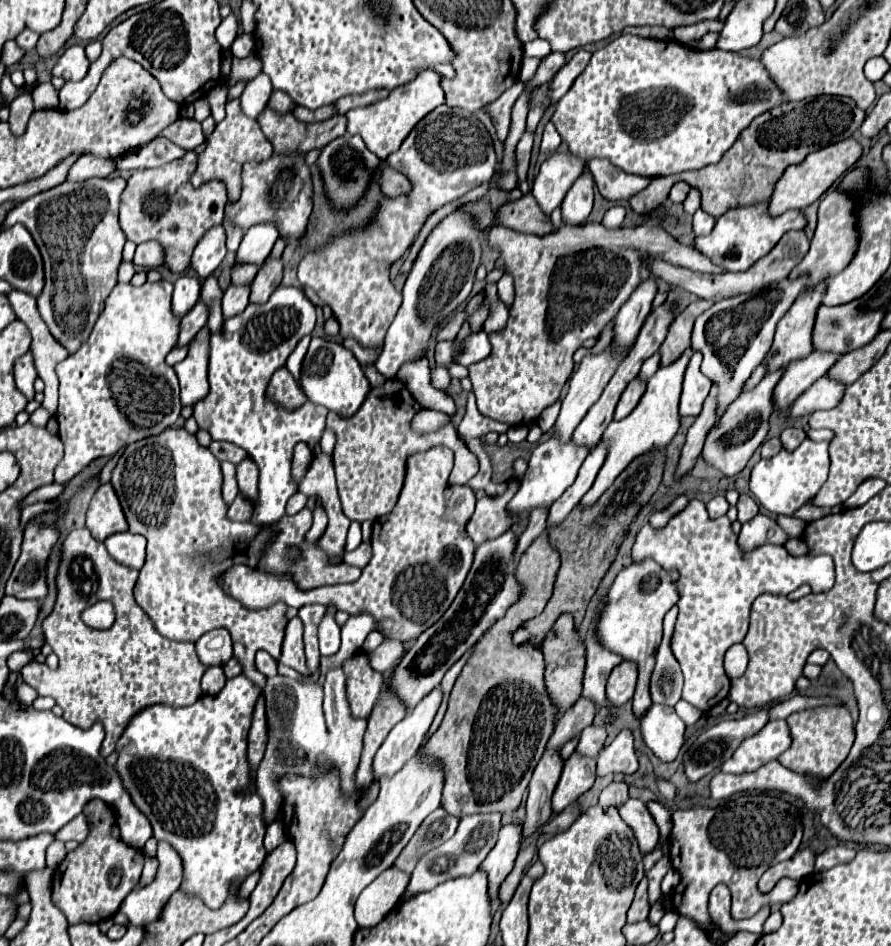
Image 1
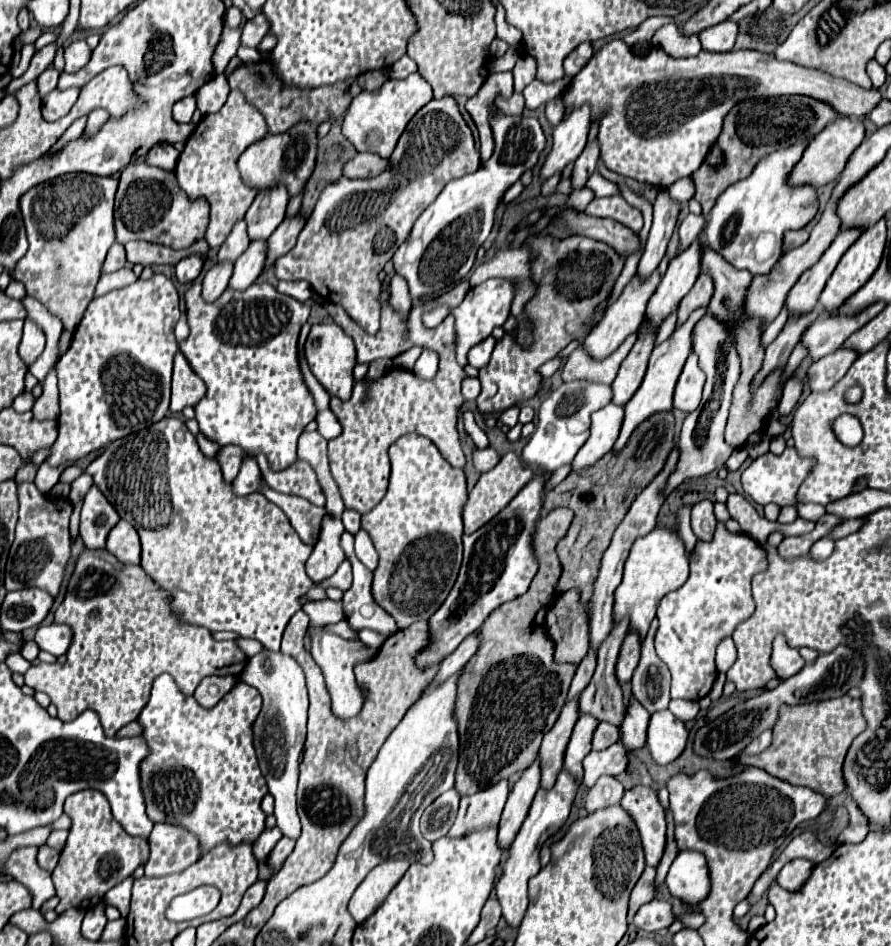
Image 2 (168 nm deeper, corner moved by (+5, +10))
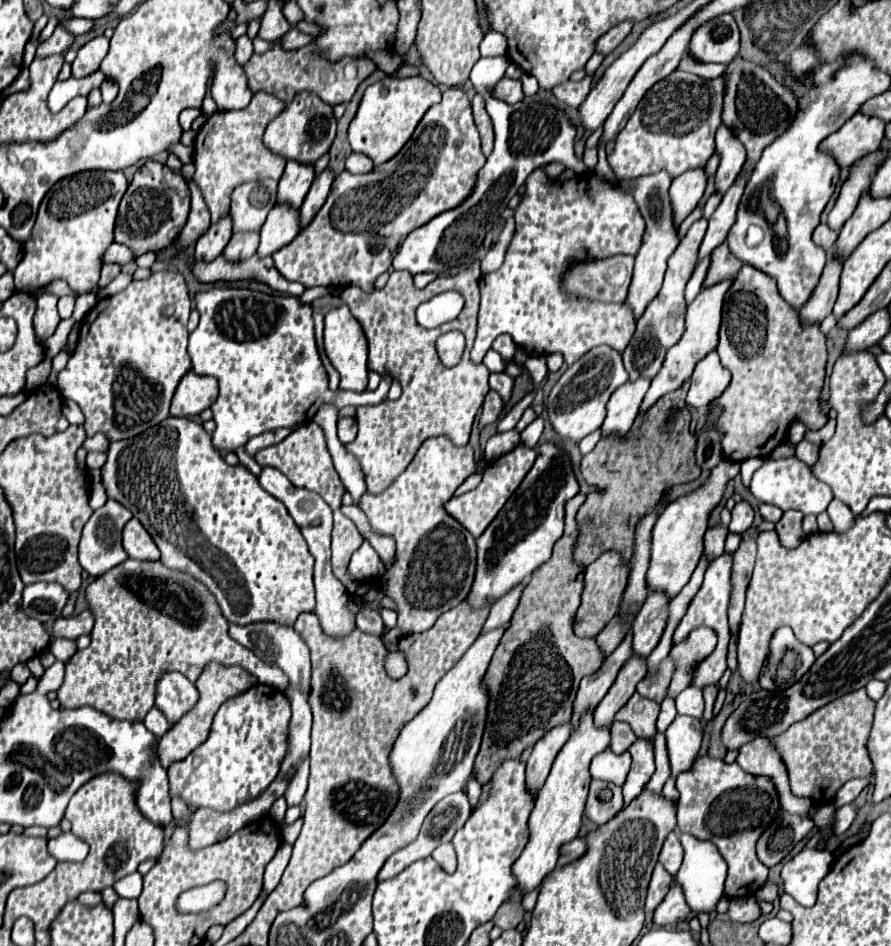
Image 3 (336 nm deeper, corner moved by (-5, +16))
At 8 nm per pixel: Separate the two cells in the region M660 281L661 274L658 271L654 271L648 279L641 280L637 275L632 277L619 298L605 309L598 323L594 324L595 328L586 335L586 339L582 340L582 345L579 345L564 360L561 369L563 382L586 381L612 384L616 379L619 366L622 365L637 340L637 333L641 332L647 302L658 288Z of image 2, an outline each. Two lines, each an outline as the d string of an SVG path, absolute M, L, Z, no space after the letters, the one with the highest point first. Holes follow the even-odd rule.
M654 271L648 279L639 279L637 275L633 276L630 283L624 287L624 291L619 298L605 309L603 316L595 323L595 328L590 334L586 335L586 339L582 340L583 350L593 361L602 361L608 358L610 354L620 347L623 342L631 335L637 335L641 332L643 317L648 300L651 294L658 288L661 281L661 274Z
M631 335L613 354L602 361L593 361L579 345L570 356L564 360L561 378L563 382L586 381L611 385L616 379L619 366L625 360L637 340L637 335Z

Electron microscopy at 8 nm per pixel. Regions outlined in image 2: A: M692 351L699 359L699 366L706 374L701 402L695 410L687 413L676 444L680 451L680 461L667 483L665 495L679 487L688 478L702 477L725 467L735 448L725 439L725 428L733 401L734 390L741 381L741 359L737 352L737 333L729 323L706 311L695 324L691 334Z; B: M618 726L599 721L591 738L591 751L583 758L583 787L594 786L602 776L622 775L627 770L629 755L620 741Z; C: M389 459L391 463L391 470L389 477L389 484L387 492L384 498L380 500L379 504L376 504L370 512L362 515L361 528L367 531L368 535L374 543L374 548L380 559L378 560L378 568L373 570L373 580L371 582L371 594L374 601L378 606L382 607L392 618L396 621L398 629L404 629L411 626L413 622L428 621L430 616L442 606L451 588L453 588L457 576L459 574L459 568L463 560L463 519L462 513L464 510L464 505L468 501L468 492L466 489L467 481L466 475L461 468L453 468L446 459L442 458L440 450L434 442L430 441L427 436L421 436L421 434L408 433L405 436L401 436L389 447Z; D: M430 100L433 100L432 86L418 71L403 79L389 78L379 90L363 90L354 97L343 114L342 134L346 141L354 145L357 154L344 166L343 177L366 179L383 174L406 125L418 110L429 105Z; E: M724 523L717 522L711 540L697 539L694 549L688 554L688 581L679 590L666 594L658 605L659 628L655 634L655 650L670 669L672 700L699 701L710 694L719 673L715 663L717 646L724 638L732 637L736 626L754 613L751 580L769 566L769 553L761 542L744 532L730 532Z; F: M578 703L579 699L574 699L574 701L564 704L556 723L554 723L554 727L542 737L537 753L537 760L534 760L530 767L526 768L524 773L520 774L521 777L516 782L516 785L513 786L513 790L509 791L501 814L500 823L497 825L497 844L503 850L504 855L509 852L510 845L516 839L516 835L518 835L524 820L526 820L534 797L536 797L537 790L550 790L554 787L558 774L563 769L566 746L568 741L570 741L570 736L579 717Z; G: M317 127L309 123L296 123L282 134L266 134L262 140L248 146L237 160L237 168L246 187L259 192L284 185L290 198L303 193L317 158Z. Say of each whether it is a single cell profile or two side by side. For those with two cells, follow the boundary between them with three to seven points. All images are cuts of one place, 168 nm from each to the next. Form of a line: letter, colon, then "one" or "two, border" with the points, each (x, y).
A: one
B: two, border (619, 741), (601, 749), (591, 750)
C: one
D: two, border (357, 153), (373, 152), (388, 159)
E: one
F: two, border (537, 759), (540, 771), (539, 788)
G: one

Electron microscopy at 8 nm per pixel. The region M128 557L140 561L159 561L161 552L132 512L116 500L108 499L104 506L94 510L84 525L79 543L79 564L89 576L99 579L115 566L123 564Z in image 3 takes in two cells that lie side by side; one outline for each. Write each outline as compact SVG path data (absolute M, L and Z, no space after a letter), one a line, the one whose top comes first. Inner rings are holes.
M108 499L101 508L94 510L92 517L84 525L79 543L79 564L89 576L99 579L128 559L128 553L123 547L123 528L132 517L132 512L128 508L111 499Z
M132 517L123 528L123 547L128 556L140 561L159 561L161 552L152 536L137 518Z

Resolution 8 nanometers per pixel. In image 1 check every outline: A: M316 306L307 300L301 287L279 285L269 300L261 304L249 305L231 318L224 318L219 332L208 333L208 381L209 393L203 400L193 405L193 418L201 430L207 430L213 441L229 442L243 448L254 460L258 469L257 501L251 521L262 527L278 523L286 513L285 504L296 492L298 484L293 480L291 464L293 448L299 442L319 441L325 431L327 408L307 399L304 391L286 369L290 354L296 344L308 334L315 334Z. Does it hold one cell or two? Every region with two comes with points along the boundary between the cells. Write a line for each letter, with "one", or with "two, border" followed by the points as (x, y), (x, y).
A: two, border (285, 367), (280, 367), (272, 374), (267, 394), (289, 408), (307, 401)

